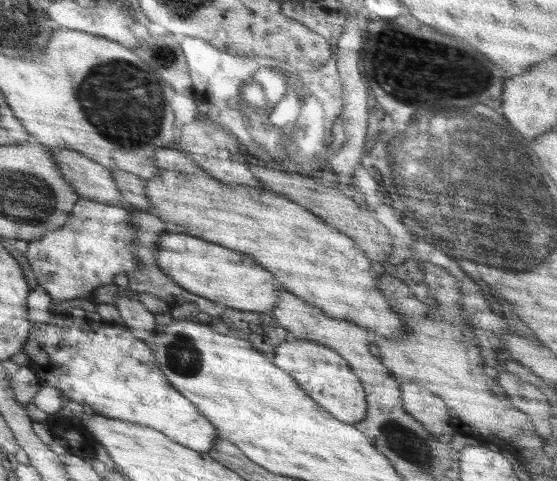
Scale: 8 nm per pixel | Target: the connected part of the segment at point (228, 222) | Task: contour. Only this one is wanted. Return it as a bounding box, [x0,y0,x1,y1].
[144,143,407,338]

